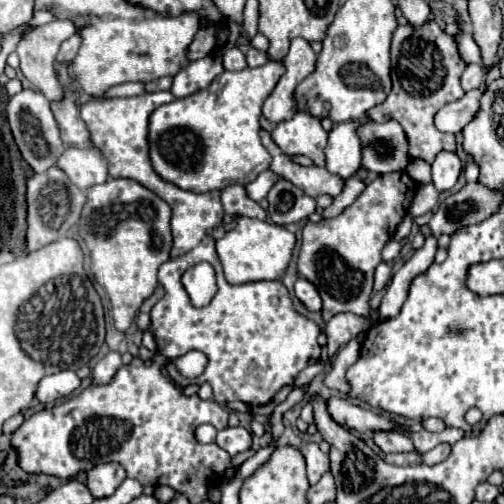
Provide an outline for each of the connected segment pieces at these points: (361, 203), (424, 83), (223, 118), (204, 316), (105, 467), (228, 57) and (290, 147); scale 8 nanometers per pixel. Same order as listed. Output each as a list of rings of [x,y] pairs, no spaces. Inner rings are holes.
[[[407,172],[377,176],[337,218],[321,220],[319,224],[305,224],[301,252],[297,258],[297,274],[319,290],[323,298],[321,314],[325,322],[339,312],[369,316],[373,272],[377,264],[383,262],[381,250],[389,242],[391,230],[395,230],[407,214],[415,190],[417,184]]]
[[[429,20],[419,28],[409,24],[397,26],[397,30],[393,32],[393,42],[391,42],[393,90],[383,104],[375,106],[369,112],[369,118],[373,122],[385,122],[389,118],[397,120],[409,138],[411,158],[423,158],[427,162],[433,162],[437,152],[441,150],[455,152],[457,150],[455,134],[439,132],[435,128],[433,116],[445,104],[463,98],[465,92],[461,90],[459,78],[465,66],[467,64],[461,60],[453,36],[445,34],[437,22]]]
[[[267,62],[265,66],[257,68],[243,68],[239,72],[223,72],[219,74],[209,88],[199,90],[187,98],[173,100],[169,104],[159,106],[149,116],[149,158],[153,164],[153,170],[167,182],[189,190],[189,192],[211,192],[211,190],[223,190],[233,184],[249,184],[253,182],[263,170],[269,168],[271,156],[261,144],[259,138],[259,116],[261,106],[265,98],[275,88],[277,80],[283,76],[285,66],[281,62]]]
[[[205,236],[193,250],[189,250],[185,256],[177,256],[167,260],[161,268],[159,268],[159,284],[165,286],[165,298],[159,300],[153,310],[151,310],[151,332],[157,340],[157,354],[165,356],[167,360],[171,360],[171,364],[165,364],[169,376],[179,384],[179,386],[189,386],[191,382],[195,384],[205,384],[209,382],[213,388],[213,400],[215,402],[227,402],[227,400],[241,400],[247,406],[255,408],[255,406],[263,406],[269,404],[273,400],[273,396],[287,384],[293,384],[295,376],[307,366],[309,358],[317,358],[321,354],[321,346],[317,344],[317,336],[319,336],[319,326],[311,320],[307,320],[305,316],[297,314],[293,310],[293,304],[289,302],[289,292],[287,288],[279,282],[279,280],[259,280],[259,282],[247,282],[247,284],[229,284],[223,276],[221,270],[221,262],[215,254],[215,240],[213,236]],[[199,260],[207,260],[217,274],[217,294],[213,296],[211,304],[203,306],[203,308],[195,308],[187,296],[187,290],[181,286],[181,272],[185,272],[191,262],[199,262]],[[189,350],[201,350],[203,354],[207,354],[209,364],[205,368],[205,372],[195,378],[195,380],[187,380],[183,378],[173,360],[187,354]]]
[[[97,464],[87,472],[87,488],[93,498],[105,498],[111,496],[125,478],[125,470],[119,464]]]
[[[235,46],[235,48],[227,50],[225,56],[223,56],[223,66],[225,66],[227,70],[239,70],[239,68],[247,66],[247,60],[245,60],[245,54],[241,52],[241,48]]]
[[[297,112],[293,118],[279,122],[271,136],[285,154],[309,156],[317,166],[325,166],[323,148],[327,144],[327,132],[321,128],[319,118]]]

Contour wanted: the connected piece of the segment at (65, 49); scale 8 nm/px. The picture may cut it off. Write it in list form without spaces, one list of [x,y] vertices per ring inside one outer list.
[[[75,34],[75,36],[71,36],[69,40],[65,40],[63,44],[61,44],[61,48],[59,48],[59,52],[57,52],[57,64],[69,64],[73,58],[75,58],[75,54],[77,54],[77,50],[79,50],[79,46],[81,46],[81,38]]]

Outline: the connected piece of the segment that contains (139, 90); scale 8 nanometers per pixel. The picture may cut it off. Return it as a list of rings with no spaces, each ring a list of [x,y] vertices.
[[[127,82],[127,84],[119,84],[119,86],[113,86],[111,90],[107,90],[107,98],[113,98],[113,96],[137,96],[137,94],[143,94],[145,92],[145,84],[143,82]]]

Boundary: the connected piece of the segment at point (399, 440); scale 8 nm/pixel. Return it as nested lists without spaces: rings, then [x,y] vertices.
[[[375,432],[373,434],[375,444],[383,450],[383,454],[389,452],[415,452],[413,442],[409,440],[409,436],[401,434],[401,432]]]

